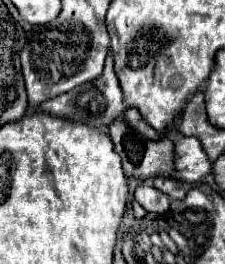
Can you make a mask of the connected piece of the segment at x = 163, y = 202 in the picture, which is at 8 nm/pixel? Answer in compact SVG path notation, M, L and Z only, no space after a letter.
M142 182L136 188L136 200L148 210L148 212L156 212L156 214L164 214L170 206L170 200L166 194L162 194L160 190L156 190L154 186L150 186L150 182Z

